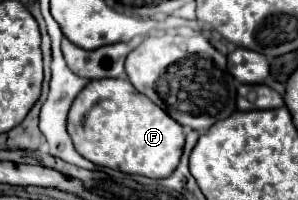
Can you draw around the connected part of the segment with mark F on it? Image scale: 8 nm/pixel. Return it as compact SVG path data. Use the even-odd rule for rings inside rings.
M97 79L89 81L79 97L73 101L67 115L67 133L75 145L75 151L95 165L117 169L131 175L143 175L151 179L169 177L179 165L181 151L185 145L183 127L173 121L161 107L157 107L151 99L141 95L127 79Z

